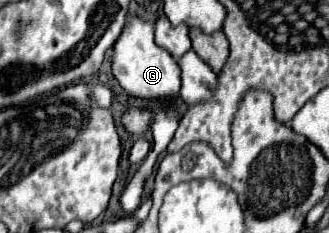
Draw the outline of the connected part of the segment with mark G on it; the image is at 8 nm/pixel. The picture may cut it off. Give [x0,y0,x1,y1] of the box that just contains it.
[112,17,180,101]

